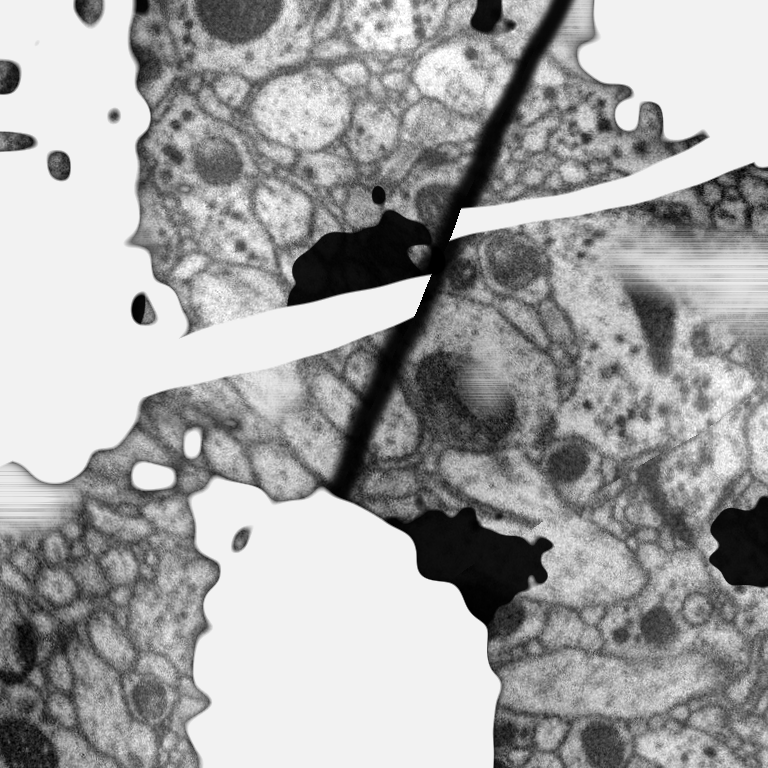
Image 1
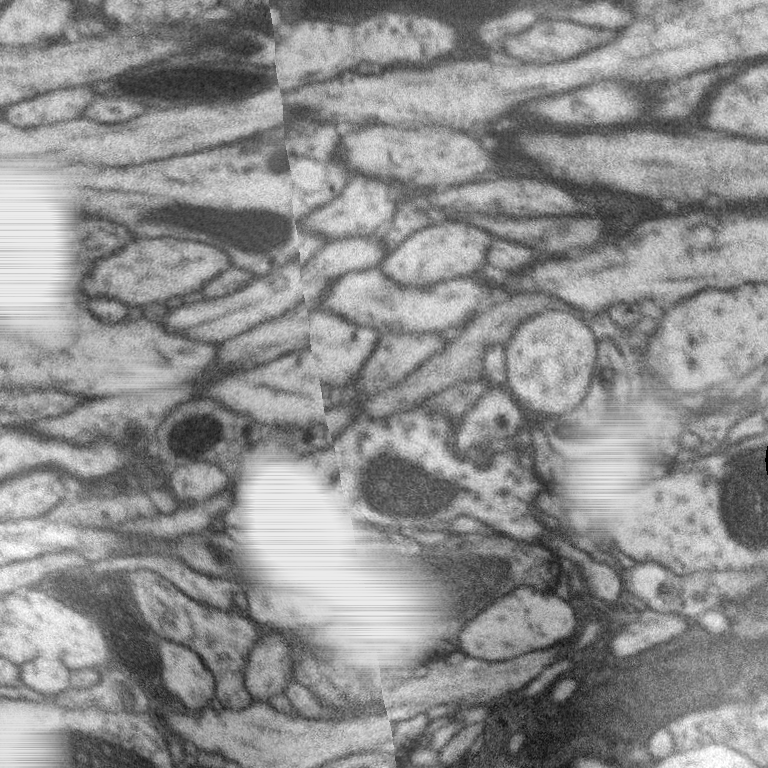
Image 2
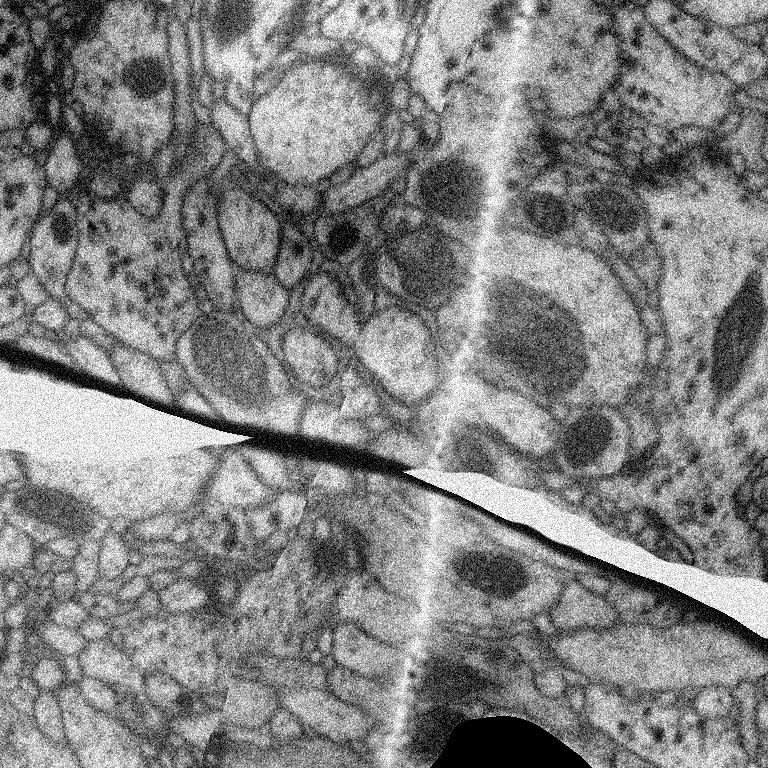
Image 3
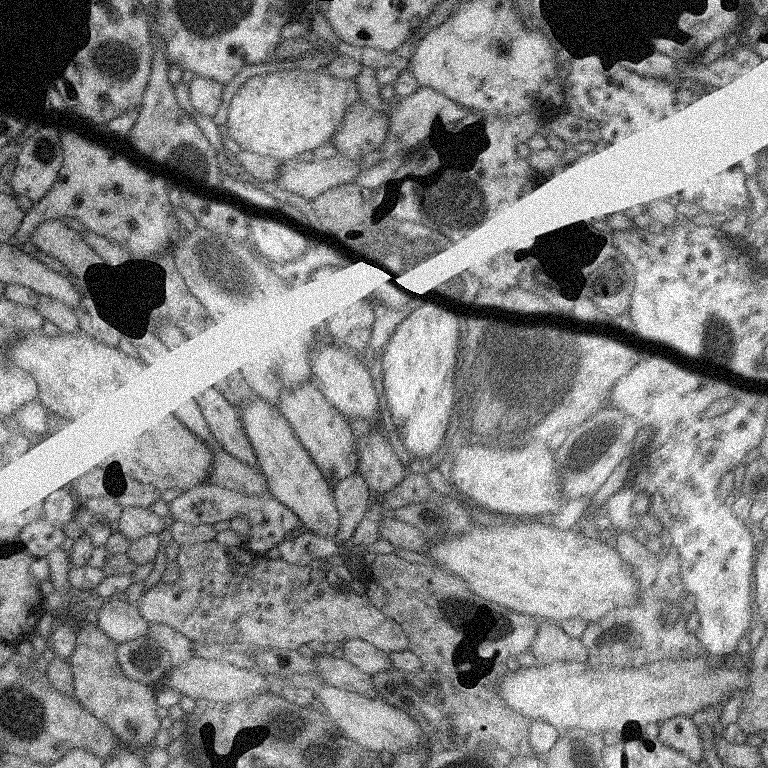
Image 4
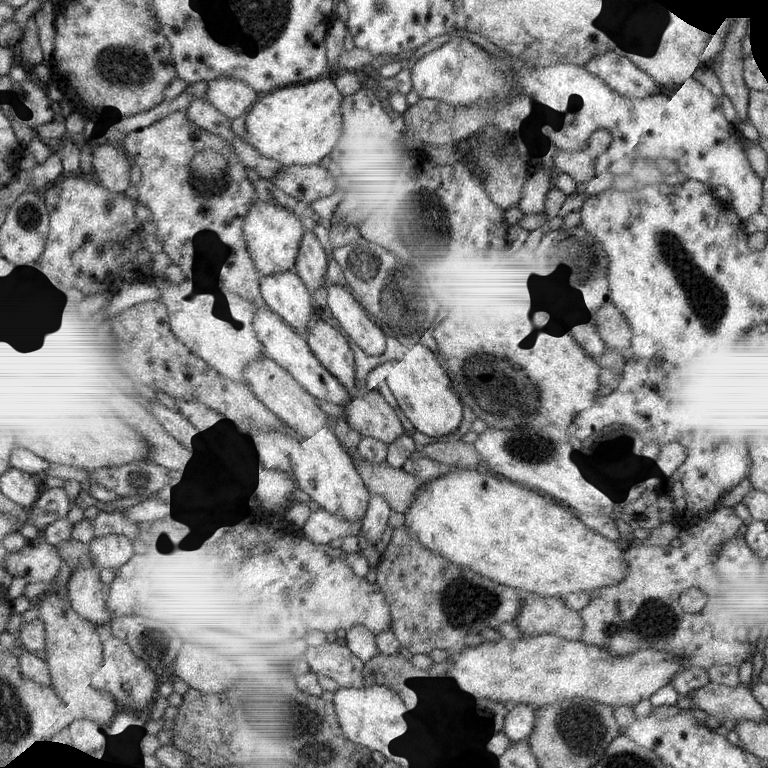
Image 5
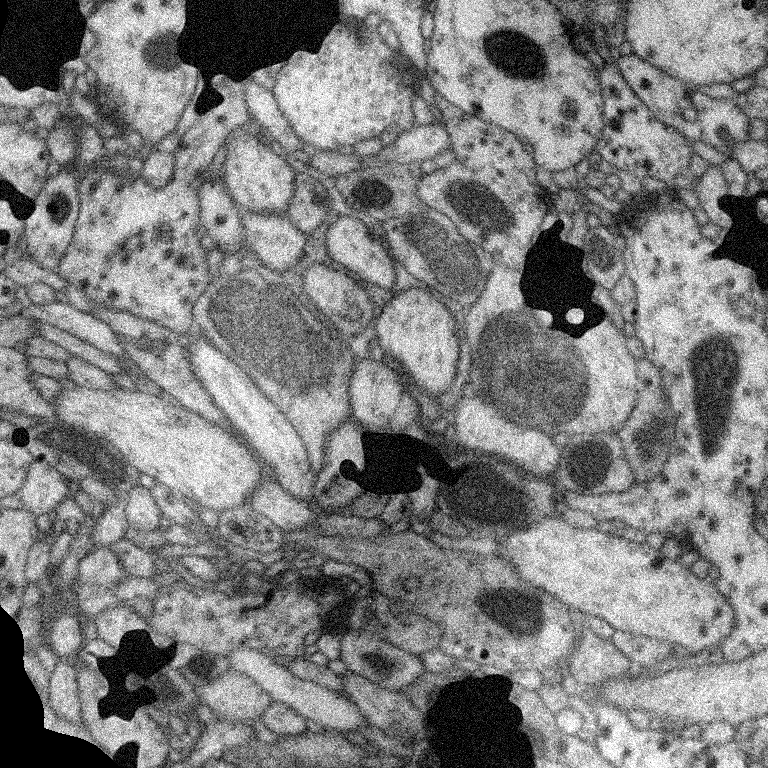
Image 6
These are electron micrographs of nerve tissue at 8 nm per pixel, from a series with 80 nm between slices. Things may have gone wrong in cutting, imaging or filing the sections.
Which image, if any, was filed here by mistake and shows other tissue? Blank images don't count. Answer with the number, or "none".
2

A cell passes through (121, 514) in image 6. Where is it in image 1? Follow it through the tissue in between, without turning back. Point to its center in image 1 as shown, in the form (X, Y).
(124, 529)

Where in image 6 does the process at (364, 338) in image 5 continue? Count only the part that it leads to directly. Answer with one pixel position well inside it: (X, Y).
(350, 242)

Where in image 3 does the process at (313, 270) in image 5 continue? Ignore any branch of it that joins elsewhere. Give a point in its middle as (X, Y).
(294, 259)

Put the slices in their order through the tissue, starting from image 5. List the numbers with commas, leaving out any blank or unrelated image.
5, 1, 4, 3, 6

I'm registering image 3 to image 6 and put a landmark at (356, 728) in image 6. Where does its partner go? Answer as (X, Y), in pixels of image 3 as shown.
(349, 731)

